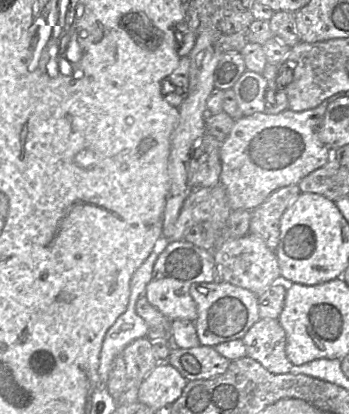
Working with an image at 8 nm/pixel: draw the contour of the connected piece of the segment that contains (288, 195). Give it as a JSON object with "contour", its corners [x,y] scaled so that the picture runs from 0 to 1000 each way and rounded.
{"contour":[[[854,447],[817,449],[774,469],[745,498],[719,507],[713,565],[745,570],[777,604],[788,604],[799,585],[802,529],[860,469]]]}

